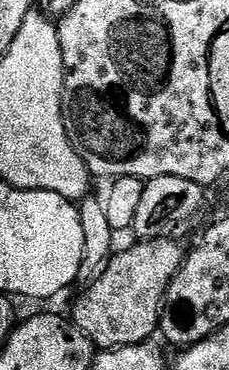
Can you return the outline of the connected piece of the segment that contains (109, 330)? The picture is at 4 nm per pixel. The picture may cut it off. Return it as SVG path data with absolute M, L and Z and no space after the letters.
M172 238L142 239L133 249L112 256L103 270L77 299L71 321L90 339L94 348L112 349L148 343L161 326L165 290L179 273L182 256L173 255Z

